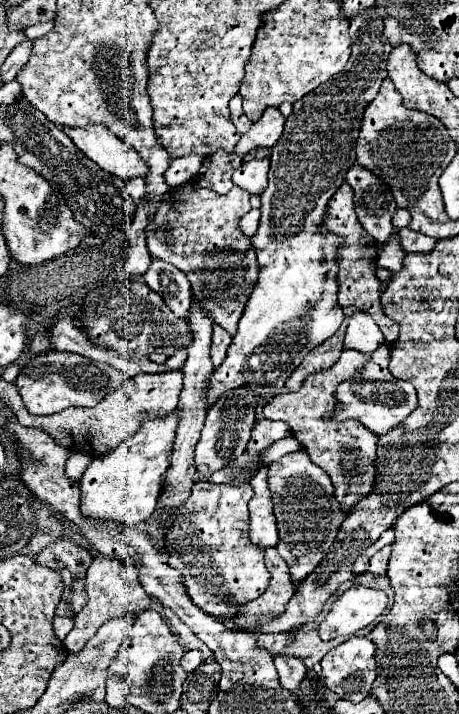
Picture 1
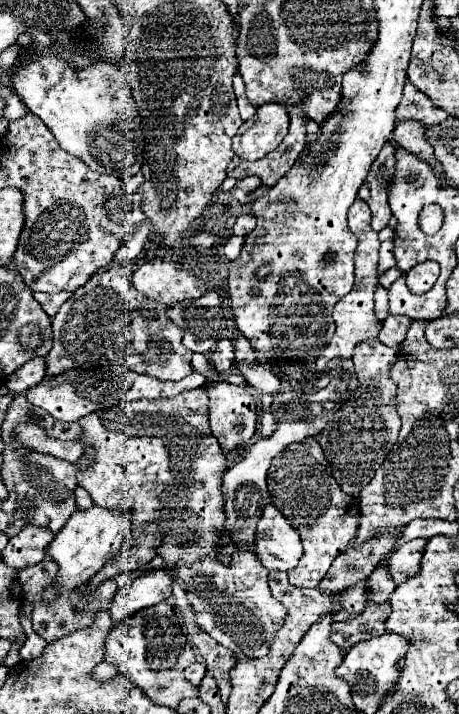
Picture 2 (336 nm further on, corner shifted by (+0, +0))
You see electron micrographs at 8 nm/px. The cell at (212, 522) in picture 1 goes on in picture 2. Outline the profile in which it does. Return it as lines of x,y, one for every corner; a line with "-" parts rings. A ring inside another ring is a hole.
207,384
181,392
173,398
163,400
135,400
123,402
107,410
91,412
79,418
81,424
81,438
79,440
55,440
47,438
45,432
33,424
25,424
25,428
17,428
15,436
25,446
47,452
57,458
69,460
79,464
83,454
91,454
93,462
87,468
79,470
79,484
87,488
93,502
99,506
113,506
125,502
123,508
131,512
133,528
145,528
147,524
157,524
161,534
161,544
157,546
157,556
161,558
163,566
175,574
179,582
183,582
183,590
191,608
195,612
195,622
219,644
229,648
237,656
245,658
261,658
267,654
267,646
271,646
271,638
275,630
281,626
287,610
281,602
271,598
265,590
267,574
265,566
259,562
259,556
253,548
237,550
231,554
229,564
219,558
219,550
231,544
231,534
225,528
225,508
223,508
223,492
221,492
221,478
227,470
227,458
221,452
217,438
213,438
209,430
209,396

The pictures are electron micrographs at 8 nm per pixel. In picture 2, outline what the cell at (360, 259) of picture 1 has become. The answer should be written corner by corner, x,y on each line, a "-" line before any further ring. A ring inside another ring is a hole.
357,198
349,208
349,226
351,226
351,232
359,238
359,244
355,250
355,284
353,284
351,294
345,294
345,298
339,300
339,304
333,310
333,320
337,324
337,330
335,330
333,340
327,344
327,348
321,352
321,356
315,362
317,372
321,372
327,366
327,362
333,358
339,358
339,360
351,358
357,342
377,338
381,332
383,322
377,320
375,310
373,310
373,292
377,286
377,260
379,260
377,252
379,252
381,242
379,242
377,232
371,228
369,222
371,222
371,212
369,212
367,202

